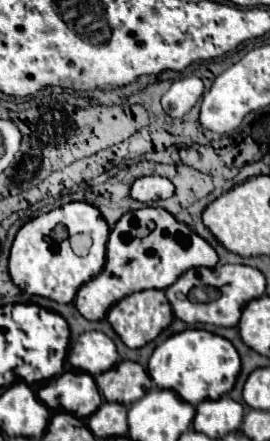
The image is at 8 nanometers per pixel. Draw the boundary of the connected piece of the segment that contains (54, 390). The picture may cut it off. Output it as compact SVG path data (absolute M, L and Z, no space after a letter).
M86 372L60 374L38 390L38 398L48 408L64 410L78 418L88 418L98 408L98 404L102 404L96 382Z

